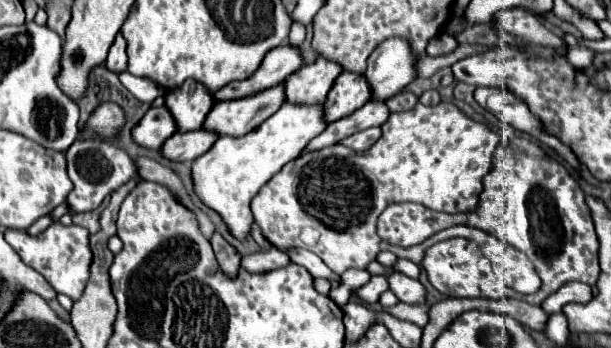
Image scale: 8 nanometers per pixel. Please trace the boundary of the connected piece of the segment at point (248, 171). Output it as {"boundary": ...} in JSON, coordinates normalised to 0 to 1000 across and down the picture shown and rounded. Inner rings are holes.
{"boundary":[[[462,302],[426,365],[396,394],[357,394],[354,411],[324,457],[314,463],[314,532],[324,572],[354,606],[370,641],[373,664],[399,693],[412,664],[412,566],[478,457],[501,428],[501,417],[534,371],[527,348],[527,302]]]}

